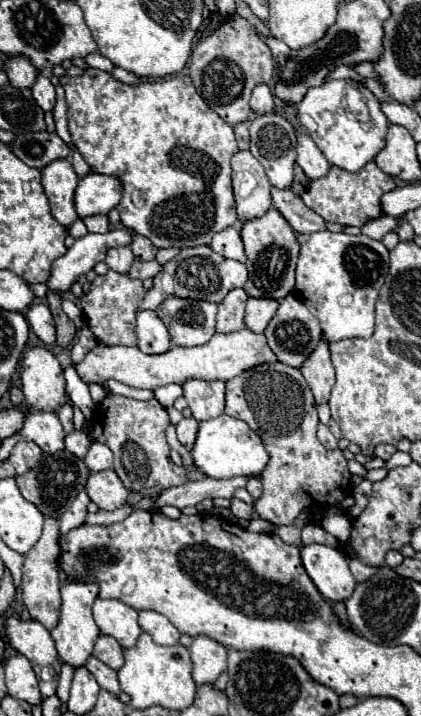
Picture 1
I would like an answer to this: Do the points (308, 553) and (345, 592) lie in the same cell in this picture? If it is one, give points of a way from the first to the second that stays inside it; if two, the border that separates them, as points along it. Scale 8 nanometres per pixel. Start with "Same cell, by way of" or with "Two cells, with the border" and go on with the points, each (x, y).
Same cell, by way of (310, 569), (336, 577), (342, 593)

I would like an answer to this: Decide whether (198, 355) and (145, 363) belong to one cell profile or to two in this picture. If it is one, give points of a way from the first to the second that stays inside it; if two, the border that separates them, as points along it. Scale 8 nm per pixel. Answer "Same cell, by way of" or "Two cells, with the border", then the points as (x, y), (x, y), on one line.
Same cell, by way of (171, 362)

